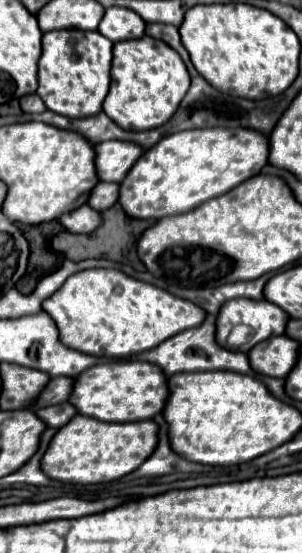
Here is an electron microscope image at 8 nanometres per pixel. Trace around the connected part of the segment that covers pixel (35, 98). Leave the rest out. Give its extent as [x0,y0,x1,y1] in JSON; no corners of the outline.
[21,93,45,113]

